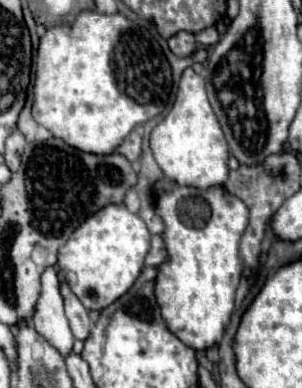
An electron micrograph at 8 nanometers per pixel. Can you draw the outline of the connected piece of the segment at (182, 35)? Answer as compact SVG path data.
M179 31L177 35L173 35L169 39L169 49L177 55L177 57L189 57L195 49L197 49L197 41L193 33L187 31Z

